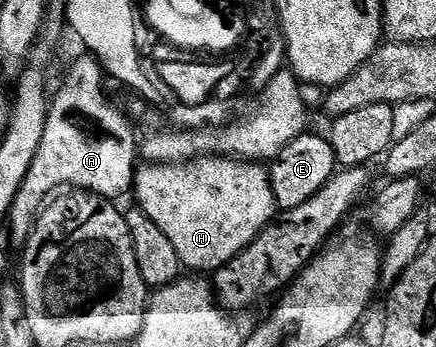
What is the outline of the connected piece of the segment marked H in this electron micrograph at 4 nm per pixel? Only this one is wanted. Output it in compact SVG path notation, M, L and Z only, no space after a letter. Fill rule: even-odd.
M206 155L180 165L145 163L133 175L132 196L137 196L136 208L142 209L171 239L175 255L179 255L182 266L189 269L216 271L235 259L274 220L277 200L269 182L269 169L264 164L243 161L224 155Z

